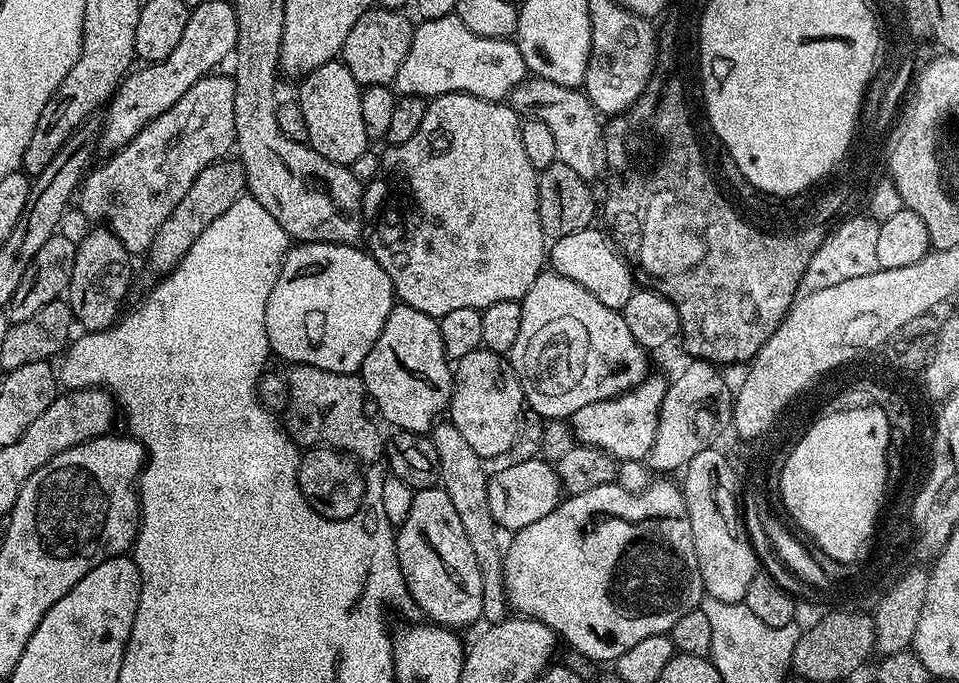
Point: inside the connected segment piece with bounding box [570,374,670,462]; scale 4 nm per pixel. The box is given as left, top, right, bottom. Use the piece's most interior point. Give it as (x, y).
(625, 426)

